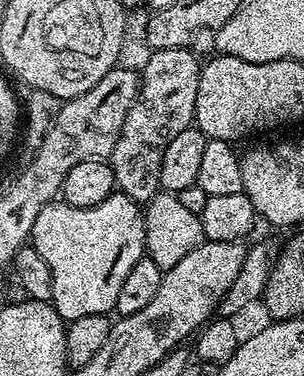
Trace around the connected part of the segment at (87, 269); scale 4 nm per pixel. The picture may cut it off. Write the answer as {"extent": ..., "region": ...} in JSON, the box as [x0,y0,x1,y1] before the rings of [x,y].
{"extent":[31,189,145,321],"region":[[[118,189],[94,207],[73,207],[64,201],[54,201],[39,209],[31,245],[39,257],[47,261],[47,269],[51,269],[51,302],[61,319],[72,321],[79,317],[109,315],[116,308],[119,289],[127,273],[131,273],[135,261],[145,255],[145,217],[139,204]]]}

